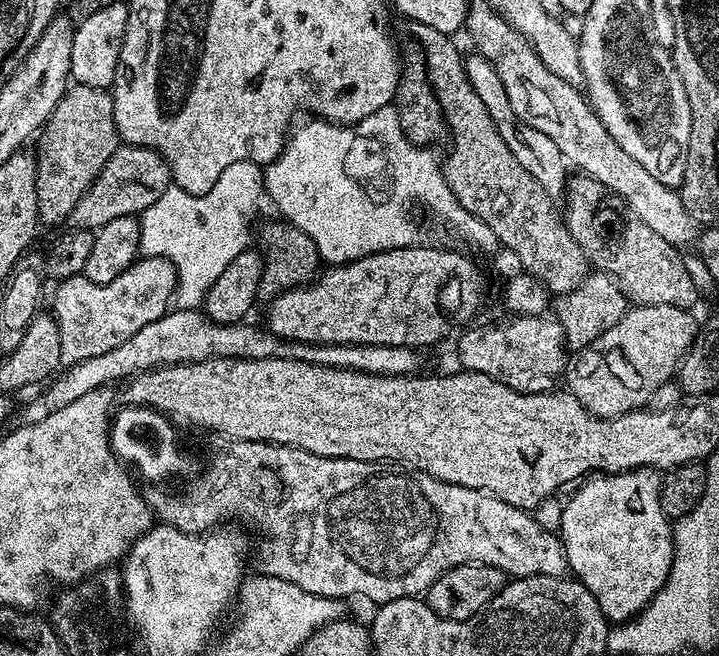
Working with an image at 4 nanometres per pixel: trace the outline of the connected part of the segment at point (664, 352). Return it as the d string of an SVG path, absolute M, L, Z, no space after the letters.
M665 304L629 307L606 334L586 345L577 355L580 357L572 373L571 368L567 373L567 391L601 420L643 409L651 401L654 390L677 375L681 360L695 342L698 320L692 314L687 308Z

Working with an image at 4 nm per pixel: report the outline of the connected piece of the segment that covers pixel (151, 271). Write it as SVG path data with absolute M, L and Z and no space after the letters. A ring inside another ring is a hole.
M144 256L131 264L114 282L95 284L83 276L71 276L55 285L56 293L52 296L51 315L56 317L56 325L60 331L60 362L71 366L86 362L86 358L98 358L98 354L106 354L114 350L114 346L122 346L126 338L134 338L142 326L162 318L170 308L170 297L176 291L176 267L165 256Z

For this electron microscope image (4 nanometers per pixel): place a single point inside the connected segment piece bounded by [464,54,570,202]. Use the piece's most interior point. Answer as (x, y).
(539, 155)

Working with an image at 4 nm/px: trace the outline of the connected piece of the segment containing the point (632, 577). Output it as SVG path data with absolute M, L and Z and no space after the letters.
M631 468L629 472L593 475L575 489L577 492L560 512L558 535L564 545L568 572L594 594L602 614L613 625L637 616L654 594L662 590L670 574L673 525L659 505L661 477L655 468Z

